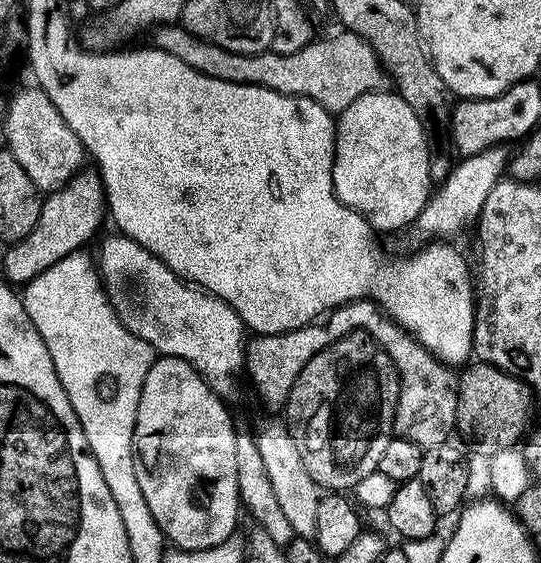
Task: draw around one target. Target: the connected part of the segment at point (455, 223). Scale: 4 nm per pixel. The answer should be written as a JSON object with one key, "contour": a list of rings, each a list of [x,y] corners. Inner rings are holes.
{"contour":[[[505,145],[485,148],[480,154],[465,157],[454,168],[447,171],[447,176],[432,191],[424,210],[417,216],[414,228],[420,232],[424,242],[431,240],[448,240],[473,221],[481,217],[484,202],[491,193],[491,186],[503,177],[502,169],[509,167],[510,160],[504,154],[509,150]]]}

